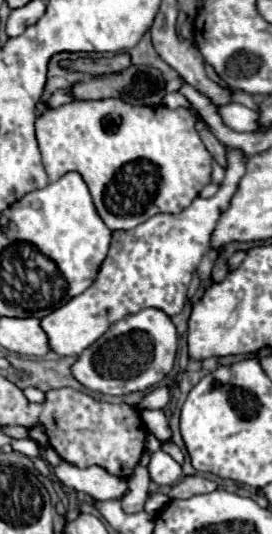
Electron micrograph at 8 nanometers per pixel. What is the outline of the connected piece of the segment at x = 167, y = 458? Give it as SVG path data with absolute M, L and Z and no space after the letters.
M147 431L145 451L151 455L151 461L147 465L151 481L155 481L157 485L173 485L181 477L181 465L171 455L167 455L161 447L163 441L155 439L155 435Z

